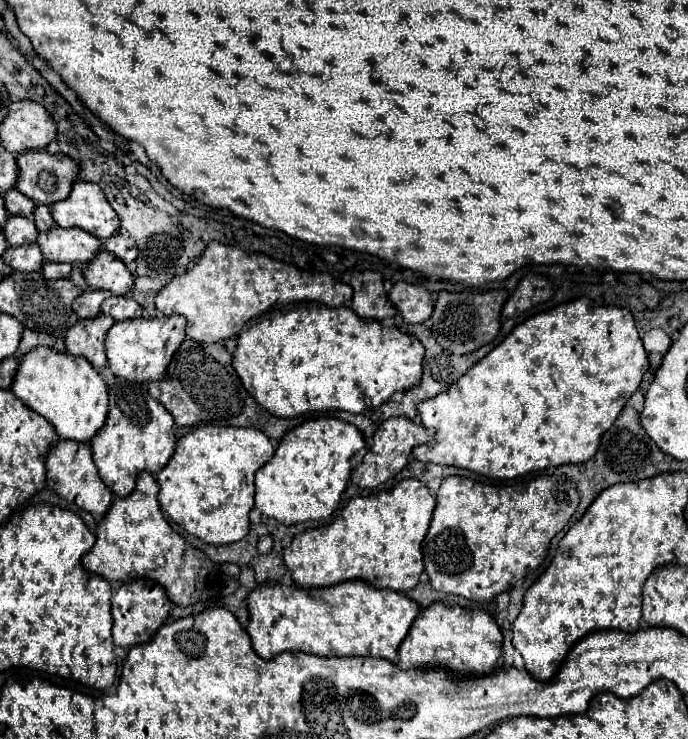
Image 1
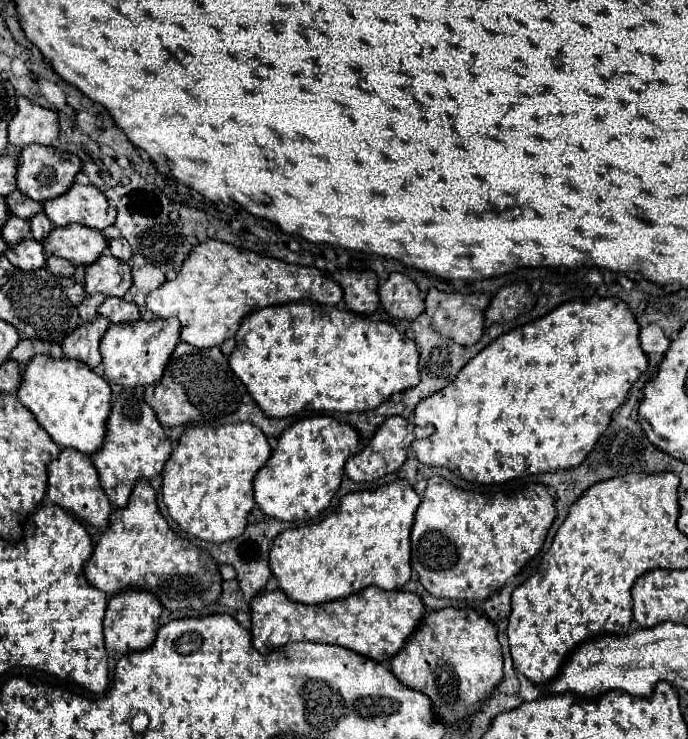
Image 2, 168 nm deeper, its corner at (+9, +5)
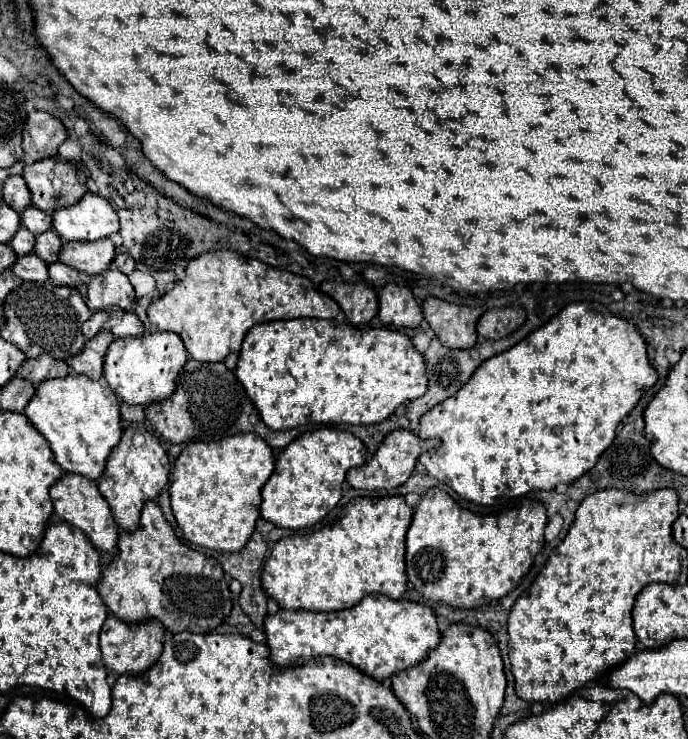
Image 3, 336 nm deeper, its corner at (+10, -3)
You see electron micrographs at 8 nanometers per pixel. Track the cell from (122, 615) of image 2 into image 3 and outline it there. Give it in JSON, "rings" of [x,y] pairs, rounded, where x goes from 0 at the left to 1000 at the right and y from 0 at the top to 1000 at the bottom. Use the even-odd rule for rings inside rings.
{"rings":[[[160,831],[148,847],[148,855],[145,855],[148,896],[160,909],[166,909],[172,915],[209,912],[233,890],[235,871],[238,871],[238,847],[230,839],[215,839],[215,842],[203,842],[203,844],[183,844]]]}

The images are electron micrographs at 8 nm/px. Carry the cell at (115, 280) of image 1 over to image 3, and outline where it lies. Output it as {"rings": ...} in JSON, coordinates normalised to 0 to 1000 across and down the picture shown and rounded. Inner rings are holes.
{"rings":[[[157,363],[134,373],[128,384],[125,411],[134,422],[157,419],[163,414],[172,414],[177,419],[192,419],[195,406],[198,406],[195,390],[186,373],[177,371],[172,363]]]}

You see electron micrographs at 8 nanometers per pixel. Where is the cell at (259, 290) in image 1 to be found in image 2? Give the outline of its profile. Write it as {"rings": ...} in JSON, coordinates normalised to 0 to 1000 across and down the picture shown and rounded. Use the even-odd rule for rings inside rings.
{"rings":[[[307,322],[278,338],[254,379],[243,379],[237,387],[217,395],[214,417],[228,430],[260,430],[266,463],[281,465],[283,471],[307,471],[321,468],[327,457],[339,457],[359,425],[385,414],[429,406],[455,406],[487,414],[499,406],[499,392],[461,363],[417,357]]]}

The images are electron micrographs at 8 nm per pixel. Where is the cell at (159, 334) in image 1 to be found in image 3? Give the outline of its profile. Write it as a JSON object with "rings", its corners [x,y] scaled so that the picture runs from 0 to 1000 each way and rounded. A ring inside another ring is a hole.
{"rings":[[[224,449],[189,457],[172,457],[160,465],[151,487],[151,512],[163,530],[189,549],[218,549],[224,544],[241,541],[256,528],[256,512],[267,493],[273,490],[273,476],[267,463],[253,449]]]}

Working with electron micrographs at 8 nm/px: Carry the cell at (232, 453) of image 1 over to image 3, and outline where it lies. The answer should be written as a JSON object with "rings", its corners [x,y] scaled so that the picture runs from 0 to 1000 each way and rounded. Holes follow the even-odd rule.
{"rings":[[[366,585],[317,598],[275,598],[247,644],[247,677],[273,733],[323,747],[346,747],[363,731],[378,698],[378,663],[398,639],[395,606]]]}

